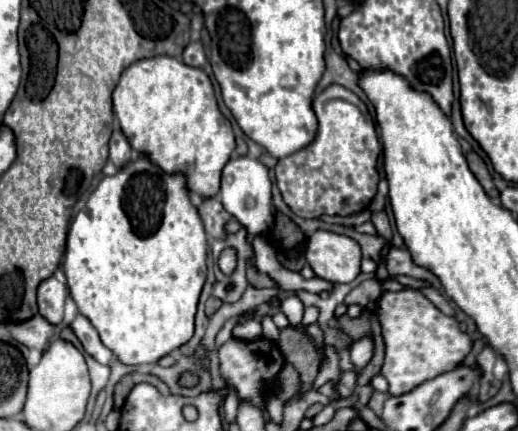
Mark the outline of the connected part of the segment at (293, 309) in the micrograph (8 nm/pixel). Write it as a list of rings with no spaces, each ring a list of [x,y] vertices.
[[[289,297],[289,299],[285,299],[281,303],[281,311],[287,315],[289,325],[293,329],[299,329],[299,323],[303,319],[303,303],[299,299],[295,299],[295,297]]]

